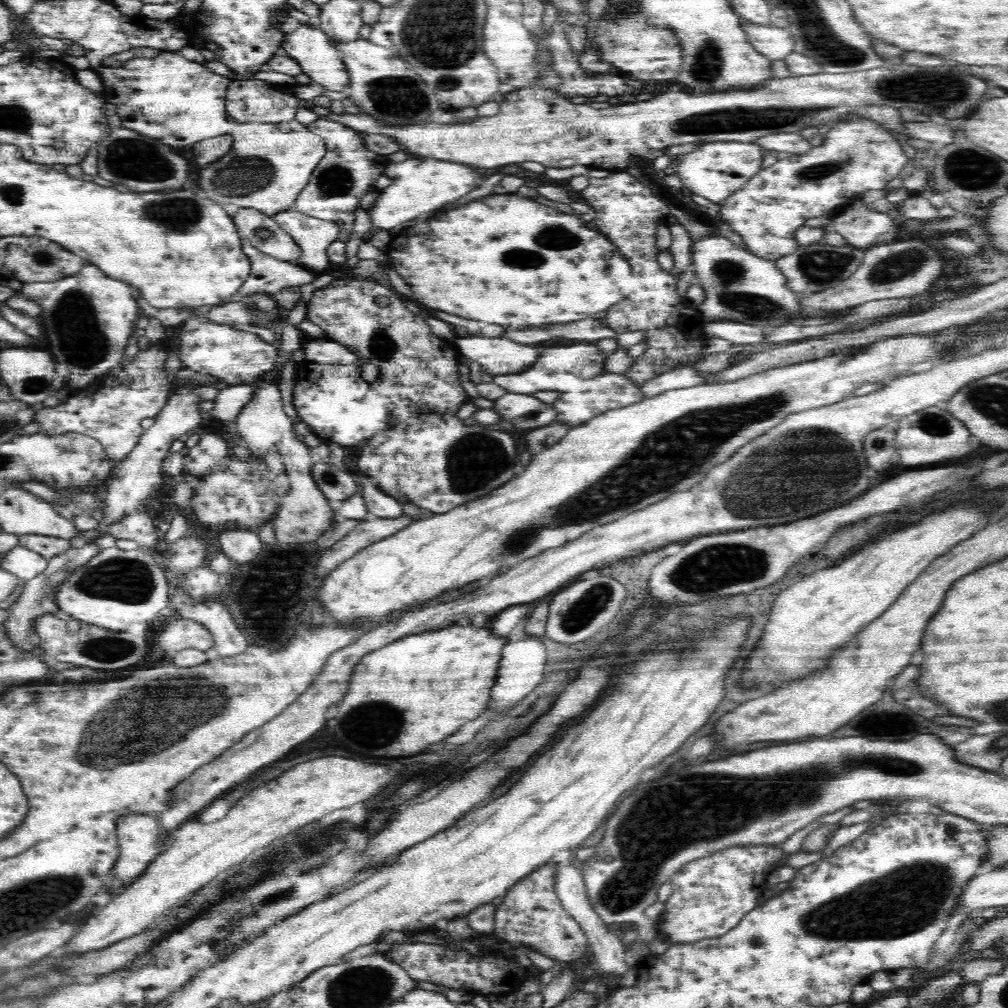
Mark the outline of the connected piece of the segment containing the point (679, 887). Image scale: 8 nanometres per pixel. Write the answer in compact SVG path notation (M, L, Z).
M752 845L751 847L730 847L710 856L685 864L671 876L674 890L665 902L665 911L658 919L658 932L668 943L695 943L702 939L718 938L730 932L732 928L758 907L758 898L762 892L758 889L766 885L766 878L776 868L776 862L786 856L782 848L775 845Z

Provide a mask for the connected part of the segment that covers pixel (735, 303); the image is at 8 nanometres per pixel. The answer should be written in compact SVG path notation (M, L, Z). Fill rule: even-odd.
M705 236L692 243L692 266L695 280L704 289L706 298L695 309L702 320L731 320L748 323L755 327L780 326L801 323L806 320L806 312L800 309L799 297L788 289L785 274L775 261L766 260L752 254L744 244L736 245L726 237Z

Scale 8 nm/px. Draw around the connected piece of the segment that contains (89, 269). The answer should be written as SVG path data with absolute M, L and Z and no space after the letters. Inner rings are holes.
M90 263L84 265L77 273L53 282L22 283L23 286L19 290L20 294L34 300L34 304L42 308L38 322L44 328L48 350L54 356L56 372L63 379L69 374L104 376L104 373L110 370L119 369L128 338L136 328L134 322L138 319L138 302L132 295L132 286L104 275L100 268Z

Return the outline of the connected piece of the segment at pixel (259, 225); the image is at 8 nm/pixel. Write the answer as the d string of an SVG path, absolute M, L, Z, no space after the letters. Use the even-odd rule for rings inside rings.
M240 209L232 220L241 238L256 250L284 262L297 263L300 260L300 245L272 217L255 209Z

